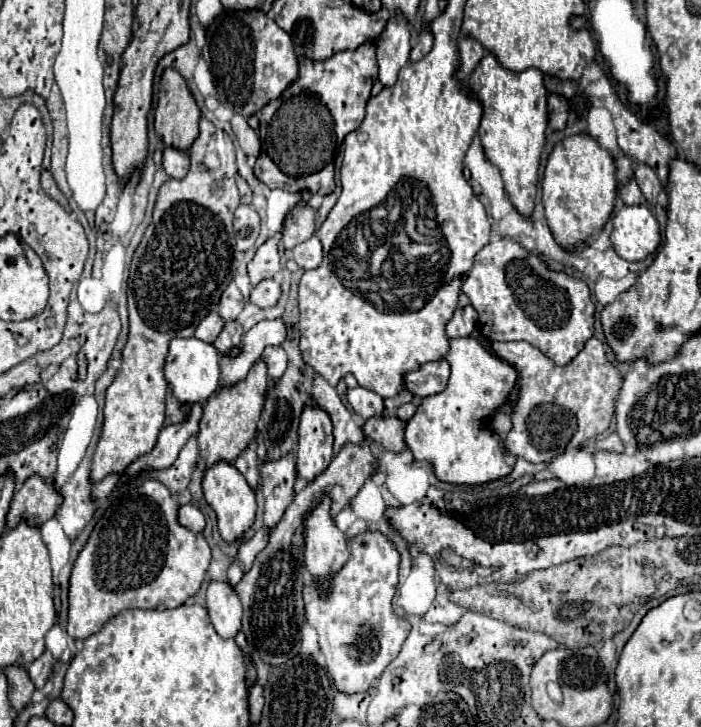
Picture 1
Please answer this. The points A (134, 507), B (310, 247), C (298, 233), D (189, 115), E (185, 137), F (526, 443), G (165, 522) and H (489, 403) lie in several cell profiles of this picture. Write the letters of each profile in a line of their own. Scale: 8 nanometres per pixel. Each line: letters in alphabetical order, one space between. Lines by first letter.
A G
B
C
D E
F
H

